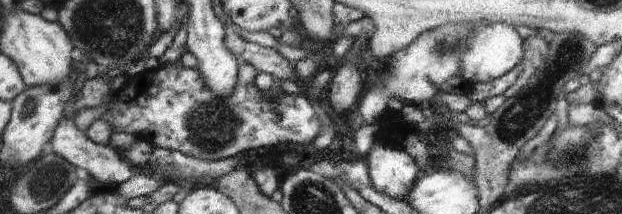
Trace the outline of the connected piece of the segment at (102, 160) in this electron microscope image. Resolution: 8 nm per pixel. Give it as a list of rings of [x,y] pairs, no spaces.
[[[65,116],[60,117],[48,149],[58,155],[58,157],[62,157],[62,159],[72,163],[74,167],[86,169],[89,175],[100,183],[122,183],[139,174],[154,176],[154,171],[149,163],[131,164],[115,146],[110,143],[103,146],[92,142],[84,132],[81,132],[76,127],[73,119],[68,119]]]

